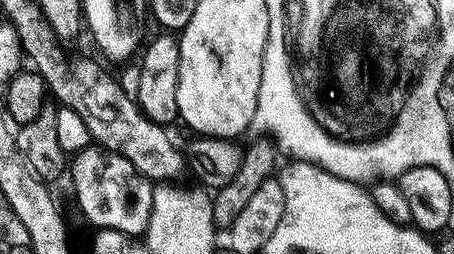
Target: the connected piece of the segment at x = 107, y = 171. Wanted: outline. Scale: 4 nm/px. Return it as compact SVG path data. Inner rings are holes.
M95 144L79 150L70 162L70 178L76 189L76 200L85 218L101 230L112 229L120 233L140 236L148 229L152 215L154 186L149 179L122 156Z

